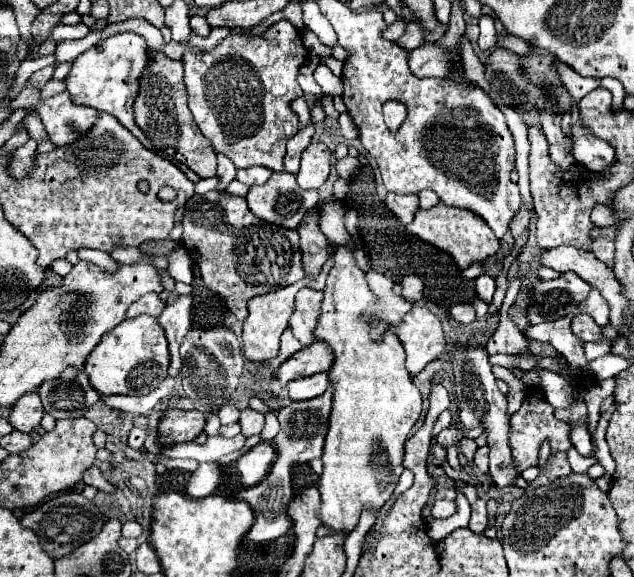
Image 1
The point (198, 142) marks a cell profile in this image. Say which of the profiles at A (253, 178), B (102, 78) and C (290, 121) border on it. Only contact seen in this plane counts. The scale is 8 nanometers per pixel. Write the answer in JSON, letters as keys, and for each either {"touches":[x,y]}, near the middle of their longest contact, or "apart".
{"A":"apart","B":{"touches":[138,93]},"C":{"touches":[191,110]}}

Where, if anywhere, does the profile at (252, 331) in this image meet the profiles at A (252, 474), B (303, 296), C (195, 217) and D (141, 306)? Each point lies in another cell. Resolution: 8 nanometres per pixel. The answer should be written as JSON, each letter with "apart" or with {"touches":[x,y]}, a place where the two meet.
{"A":"apart","B":{"touches":[295,306]},"C":{"touches":[264,293]},"D":"apart"}

